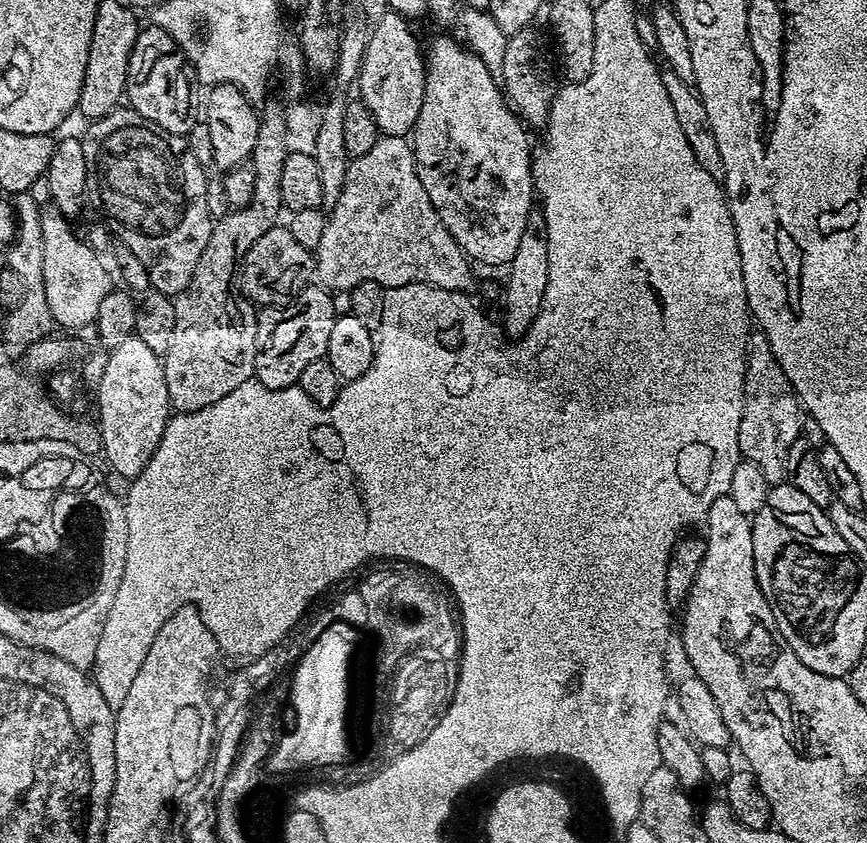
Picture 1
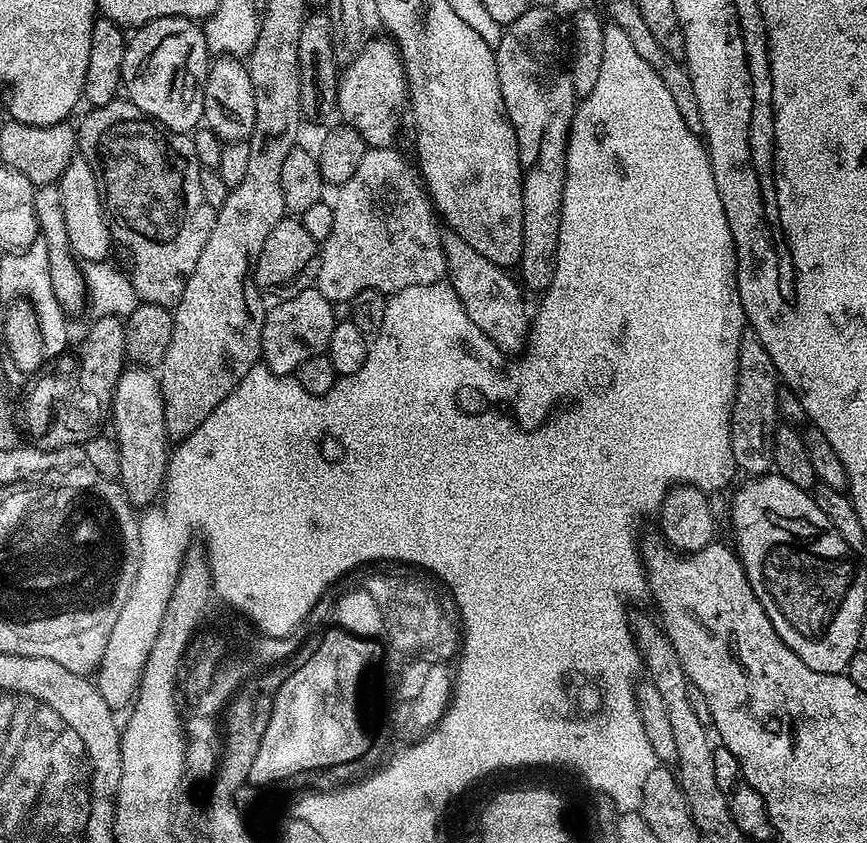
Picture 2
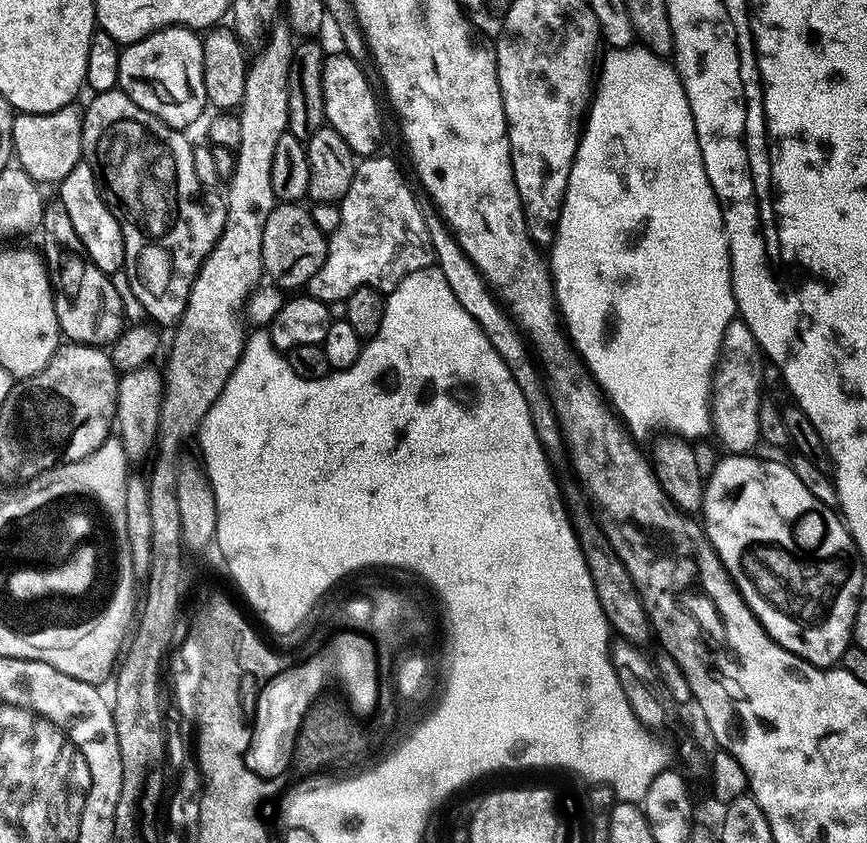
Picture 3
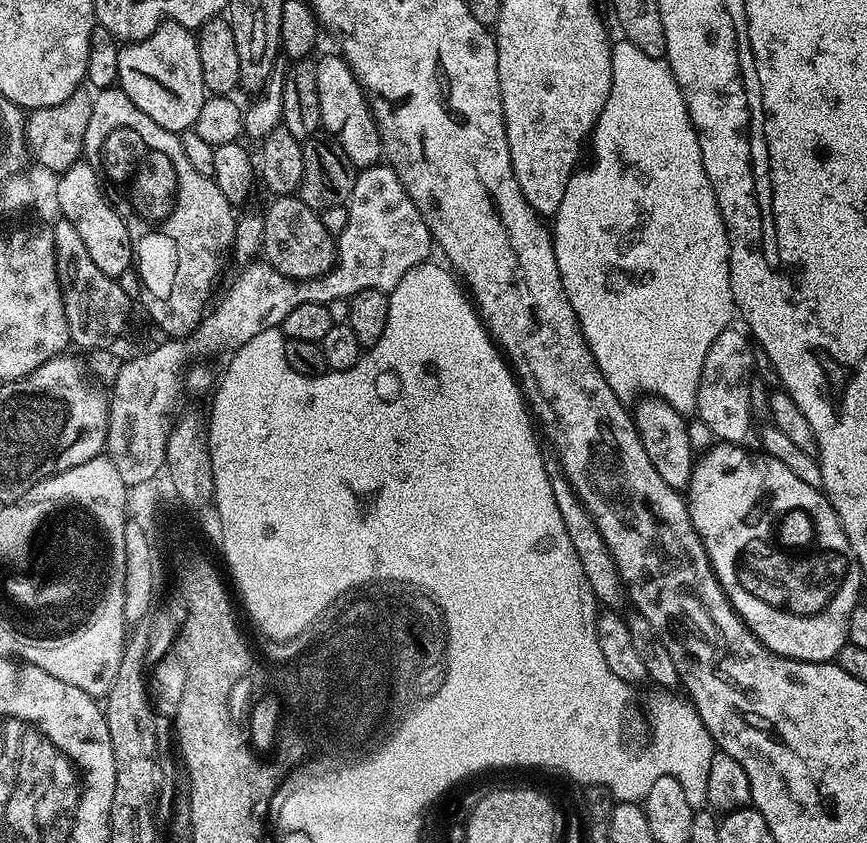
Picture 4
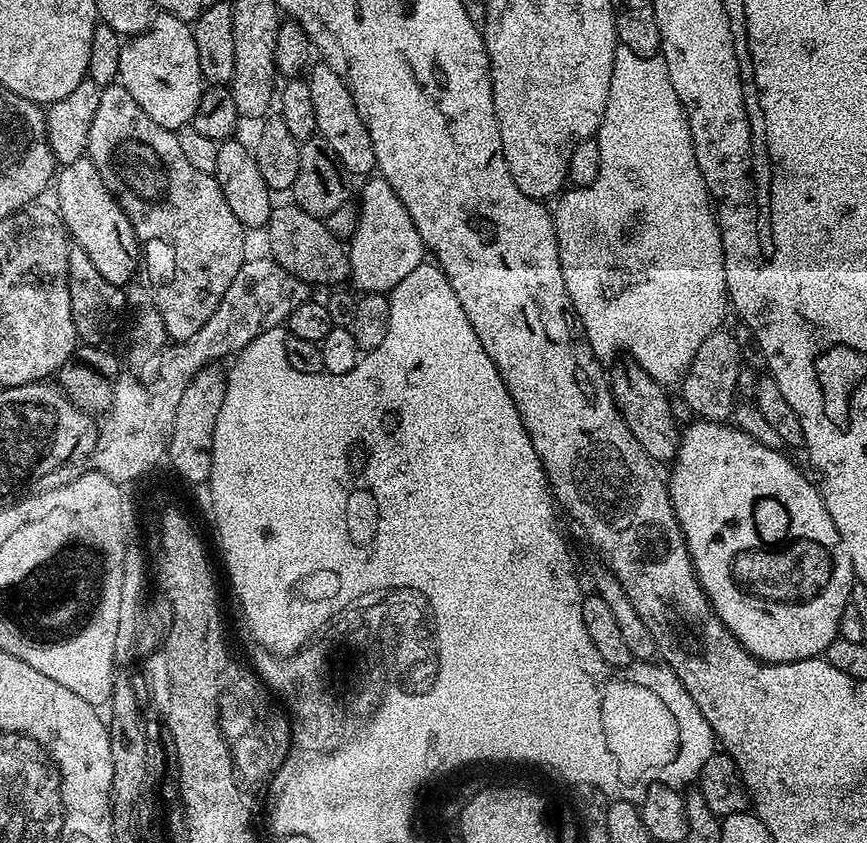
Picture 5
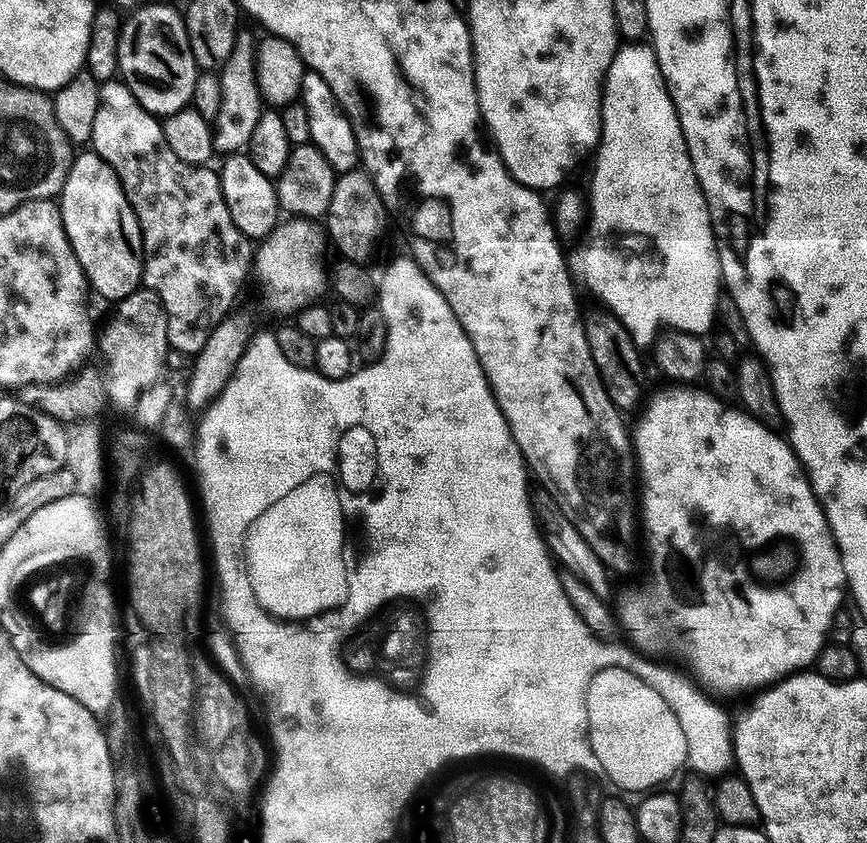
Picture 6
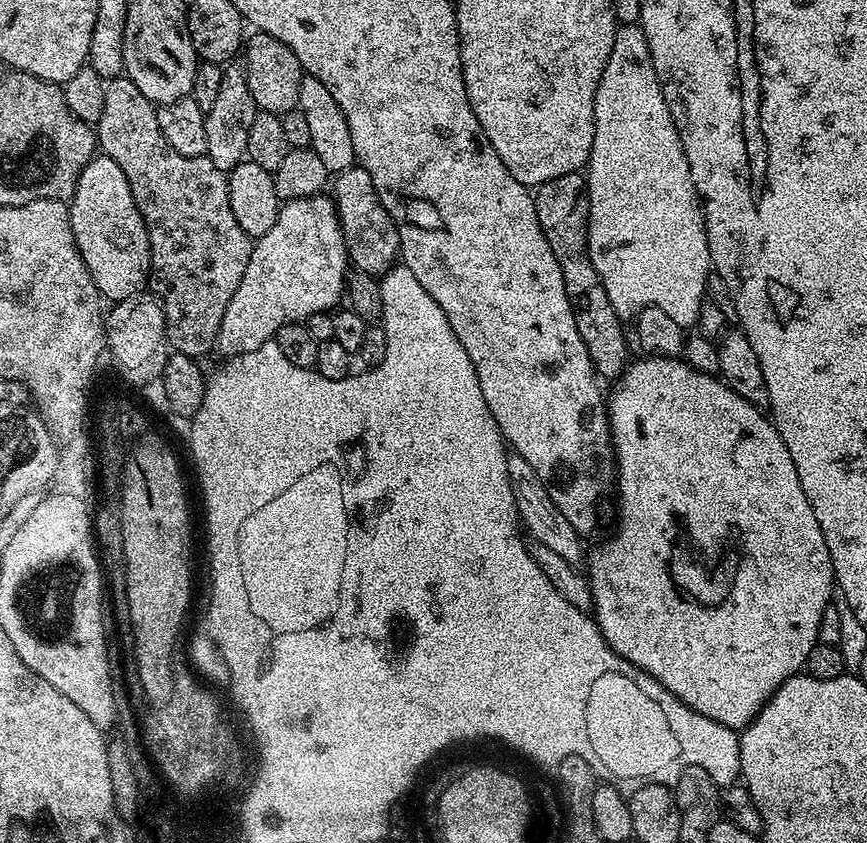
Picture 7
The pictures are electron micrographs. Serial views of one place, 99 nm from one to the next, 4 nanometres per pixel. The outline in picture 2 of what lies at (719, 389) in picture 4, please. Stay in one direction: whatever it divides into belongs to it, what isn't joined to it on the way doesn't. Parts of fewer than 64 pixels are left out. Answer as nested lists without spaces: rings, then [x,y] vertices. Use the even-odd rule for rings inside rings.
[[[751,330],[745,331],[738,346],[736,371],[736,397],[732,403],[732,449],[734,462],[741,473],[752,472],[753,477],[763,476],[773,467],[772,447],[778,427],[776,420],[776,367],[766,354],[766,346]]]

